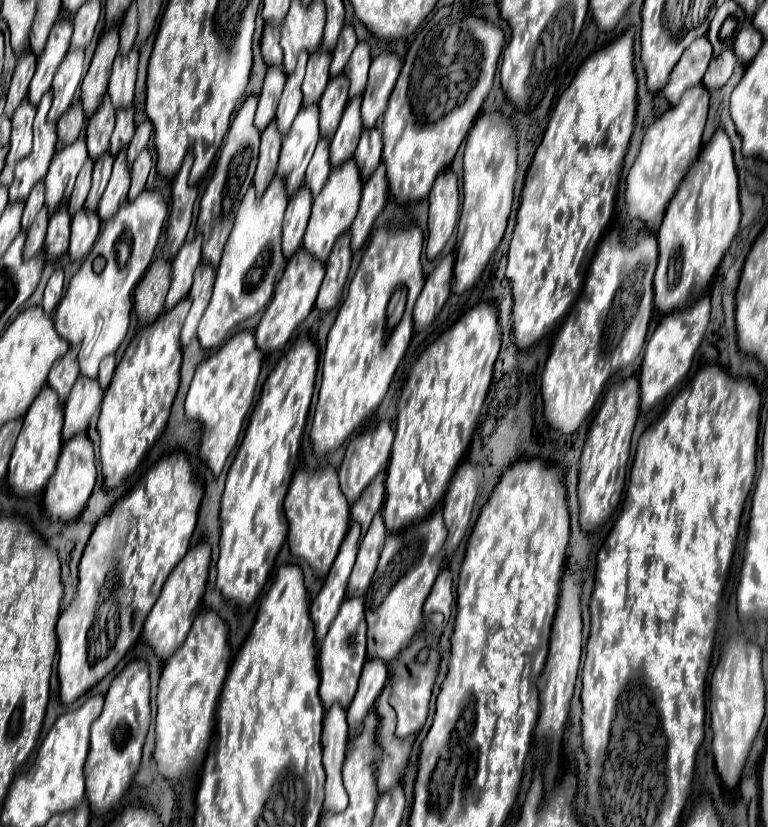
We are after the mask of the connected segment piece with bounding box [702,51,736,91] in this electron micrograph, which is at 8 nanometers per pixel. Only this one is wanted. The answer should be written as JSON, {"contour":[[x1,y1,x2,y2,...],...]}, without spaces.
{"contour":[[728,51,726,57,712,59,712,67,708,67,708,71,706,71,704,79,702,79,704,87,708,87,708,91,714,91,714,89,724,87,726,81,730,79,732,71,734,71,734,67,732,67,734,63,736,63,736,55,732,51]]}

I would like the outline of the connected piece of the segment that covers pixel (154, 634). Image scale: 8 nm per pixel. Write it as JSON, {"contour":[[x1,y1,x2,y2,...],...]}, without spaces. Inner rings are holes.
{"contour":[[198,543,196,547,192,547,186,553,186,557,170,573,158,601,154,603,152,611,148,613,148,617,144,621,142,637,154,649,156,657,162,661,166,661,184,643,184,639,192,627,194,615,198,613,200,601,204,597,206,579,208,579,208,563,210,563,210,545]]}

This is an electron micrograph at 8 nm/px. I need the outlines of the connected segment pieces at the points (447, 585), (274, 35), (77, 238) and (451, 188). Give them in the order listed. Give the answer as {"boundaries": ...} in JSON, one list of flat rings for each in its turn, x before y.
{"boundaries":[[[442,569,442,573,438,575,426,603,424,603,424,617,428,619,434,613,442,613,446,619,450,617,452,611,452,575,448,569]],[[266,25,264,35,262,35,262,57,266,65,282,65,284,53,280,47,280,29]],[[82,209,72,217,72,237,68,249,72,261,80,261,90,253,98,237,98,231,100,231,100,217,96,213]],[[446,169,438,175,432,191,430,191,430,219,428,219,428,245,426,257,430,261,444,249,446,241,450,239,456,223,458,223,458,209,460,209,460,193,458,193,458,179,452,169]]]}

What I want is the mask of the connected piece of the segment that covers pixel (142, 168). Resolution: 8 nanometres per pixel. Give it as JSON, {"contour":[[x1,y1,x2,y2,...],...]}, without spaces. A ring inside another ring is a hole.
{"contour":[[144,149,132,165,132,187,128,193,128,201,136,199,136,195,140,195,140,191,144,191,144,185,146,185,148,173,150,173,150,165,152,165,150,153,148,153,148,149]]}

